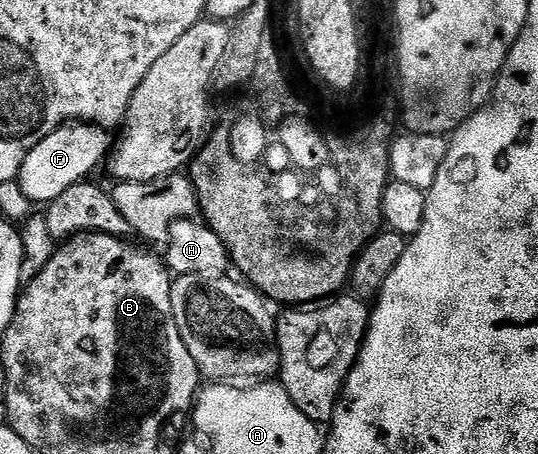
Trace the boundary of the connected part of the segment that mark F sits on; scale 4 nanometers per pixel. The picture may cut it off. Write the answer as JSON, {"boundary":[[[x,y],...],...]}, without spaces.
{"boundary":[[[72,123],[57,127],[51,135],[45,135],[28,153],[20,169],[16,182],[22,187],[31,204],[49,205],[64,189],[89,180],[98,166],[107,162],[112,150],[112,135],[105,127],[95,127],[92,123]]]}

